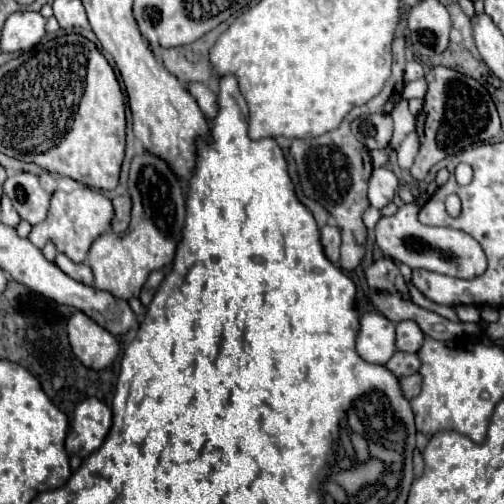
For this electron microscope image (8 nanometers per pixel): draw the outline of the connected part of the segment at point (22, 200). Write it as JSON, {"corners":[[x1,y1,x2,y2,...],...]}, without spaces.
{"corners":[[33,173,11,175,11,177,7,177,3,191,5,191,5,195,9,195,15,211,21,215,23,221,37,225,47,217,49,195,39,185,37,175,33,175]]}

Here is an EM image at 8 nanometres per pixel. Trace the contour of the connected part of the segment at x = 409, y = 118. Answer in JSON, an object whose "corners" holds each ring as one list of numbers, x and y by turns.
{"corners":[[401,98,396,104,393,111,390,113,394,131,389,142,391,152,396,151,397,147,402,143,403,139,411,132,415,131,416,117,414,117,408,109,408,101]]}

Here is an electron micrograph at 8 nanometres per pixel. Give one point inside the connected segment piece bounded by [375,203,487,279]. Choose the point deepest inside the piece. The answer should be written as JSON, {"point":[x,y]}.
{"point":[444,250]}

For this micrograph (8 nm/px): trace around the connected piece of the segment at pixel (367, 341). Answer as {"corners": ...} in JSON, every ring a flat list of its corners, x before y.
{"corners":[[363,313,359,323,357,353,367,363,385,365,395,353,395,323,379,313]]}

